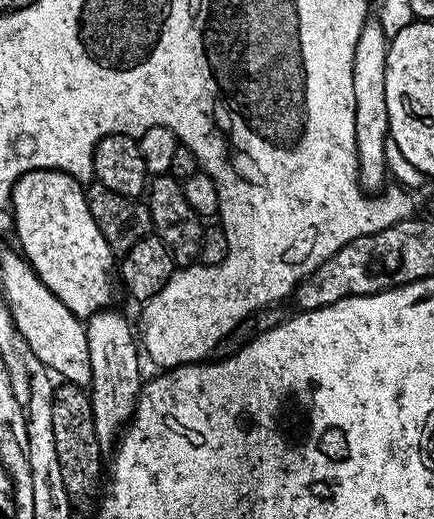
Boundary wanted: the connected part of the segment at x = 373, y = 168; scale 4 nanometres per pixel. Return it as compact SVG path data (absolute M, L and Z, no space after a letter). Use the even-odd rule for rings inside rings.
M379 20L365 21L358 35L358 47L354 47L354 129L356 131L356 158L358 159L358 179L360 188L368 195L376 195L384 185L384 177L389 176L386 159L386 141L388 140L388 112L386 111L386 55L390 37L384 33Z

